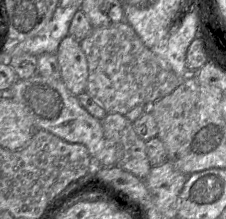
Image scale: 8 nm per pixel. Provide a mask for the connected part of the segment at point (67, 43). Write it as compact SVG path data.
M68 34L59 44L57 59L61 70L61 79L67 89L75 96L86 90L88 81L88 63L81 41Z

